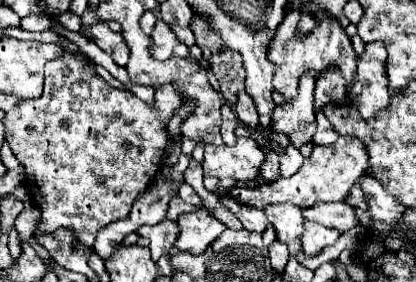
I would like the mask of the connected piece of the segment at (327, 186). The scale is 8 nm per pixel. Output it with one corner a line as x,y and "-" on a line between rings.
339,137
333,147
313,147
311,155
305,157
303,167
289,179
275,179
271,183
263,183
261,187
253,189
255,207
265,209
273,203
293,203
295,207
313,207
315,203
329,203
329,201
345,201
349,189
355,181
367,171
367,151
357,139

